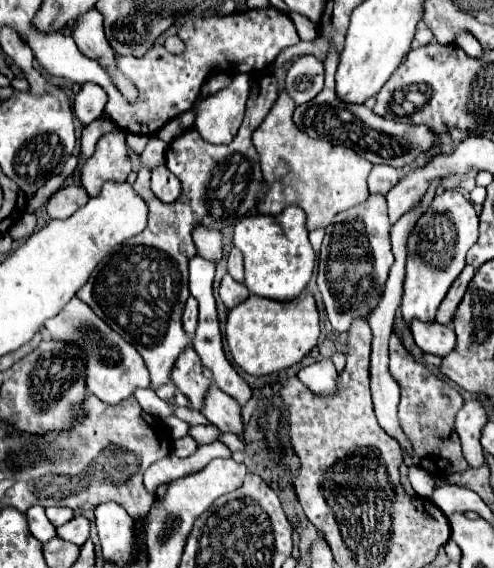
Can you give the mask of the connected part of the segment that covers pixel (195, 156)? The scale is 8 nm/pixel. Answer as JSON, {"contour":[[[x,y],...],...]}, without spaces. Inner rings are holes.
{"contour":[[[265,74],[251,80],[243,126],[239,128],[237,138],[227,146],[203,142],[195,128],[187,128],[167,146],[167,168],[181,180],[183,186],[177,202],[159,202],[151,192],[150,171],[141,168],[133,190],[149,208],[147,228],[141,234],[125,240],[123,248],[115,248],[107,258],[103,258],[97,270],[91,274],[91,280],[77,292],[79,300],[83,300],[105,324],[113,326],[113,330],[133,344],[143,356],[151,374],[151,390],[157,390],[171,380],[171,370],[177,356],[191,344],[181,326],[181,314],[189,298],[187,262],[197,252],[191,240],[193,226],[205,224],[213,226],[215,230],[223,230],[247,216],[247,212],[251,212],[267,192],[261,182],[259,154],[251,142],[251,136],[273,108],[277,92],[279,86],[275,74]]]}

